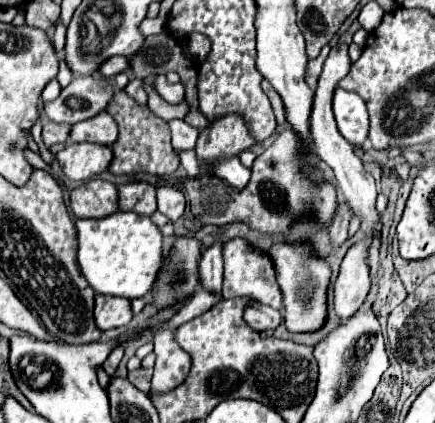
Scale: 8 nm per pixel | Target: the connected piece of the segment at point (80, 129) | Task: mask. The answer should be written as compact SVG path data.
M101 113L95 119L81 121L71 127L71 141L98 143L101 145L113 145L115 139L119 137L117 123L107 115Z

